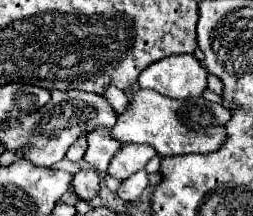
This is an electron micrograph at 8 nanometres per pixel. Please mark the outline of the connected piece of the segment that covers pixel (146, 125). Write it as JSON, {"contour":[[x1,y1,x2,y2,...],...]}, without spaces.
{"contour":[[135,90,129,98,129,104,123,114,117,114,117,124,111,128,111,138,119,142,135,142,135,144,149,144,155,148,159,156,177,156,177,154,209,154,219,148,225,136,227,120,231,118,231,112,227,112,221,104,209,102,205,98,187,98,187,100,175,100,161,96,155,90]]}

